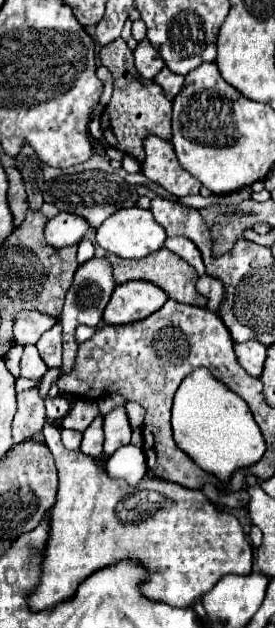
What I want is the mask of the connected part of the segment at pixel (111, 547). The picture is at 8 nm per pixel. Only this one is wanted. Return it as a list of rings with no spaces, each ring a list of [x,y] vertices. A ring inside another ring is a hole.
[[[47,422],[43,426],[43,436],[45,436],[45,444],[49,446],[51,454],[55,456],[55,464],[57,464],[57,470],[59,470],[59,492],[57,492],[57,502],[53,504],[51,508],[51,536],[49,536],[49,542],[47,542],[47,560],[45,560],[45,566],[43,566],[43,580],[39,584],[39,588],[35,590],[35,594],[31,594],[29,602],[31,602],[31,610],[45,610],[49,606],[55,606],[57,602],[63,602],[63,598],[71,598],[71,594],[75,594],[77,586],[83,582],[83,578],[87,578],[91,574],[91,570],[99,570],[101,566],[109,566],[109,564],[115,564],[119,560],[135,560],[135,562],[141,562],[143,566],[147,566],[149,570],[149,582],[143,586],[143,594],[151,600],[157,600],[157,602],[165,602],[169,606],[175,606],[175,608],[187,608],[195,602],[195,598],[207,594],[221,576],[225,574],[249,574],[251,572],[251,566],[253,566],[253,550],[243,534],[243,528],[239,524],[239,520],[227,512],[219,512],[207,498],[201,490],[189,490],[185,486],[179,486],[179,484],[171,484],[171,482],[165,482],[165,480],[159,480],[159,478],[145,478],[137,488],[129,488],[123,480],[111,480],[105,472],[105,468],[101,468],[93,458],[85,456],[83,452],[71,452],[63,446],[61,442],[61,432],[55,424]],[[125,498],[125,508],[117,508],[119,502],[123,502]]]

